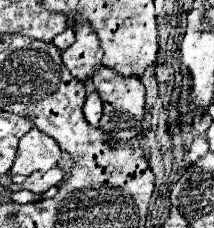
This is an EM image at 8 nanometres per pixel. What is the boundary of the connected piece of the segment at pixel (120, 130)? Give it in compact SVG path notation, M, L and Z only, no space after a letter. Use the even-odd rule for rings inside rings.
M101 68L93 74L93 84L97 88L97 94L103 100L103 118L99 128L111 134L113 144L127 144L141 132L141 120L145 114L145 88L135 76L121 76L119 72L113 72L111 68Z

